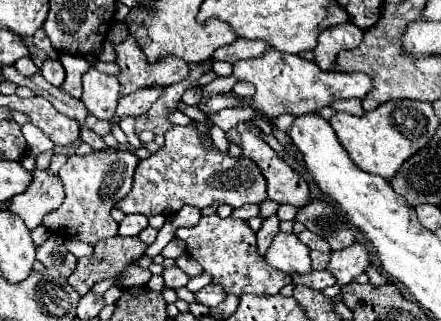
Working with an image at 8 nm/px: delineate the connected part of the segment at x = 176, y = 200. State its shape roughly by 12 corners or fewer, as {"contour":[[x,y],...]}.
{"contour":[[171,127],[139,161],[125,213],[263,203],[255,163]]}

